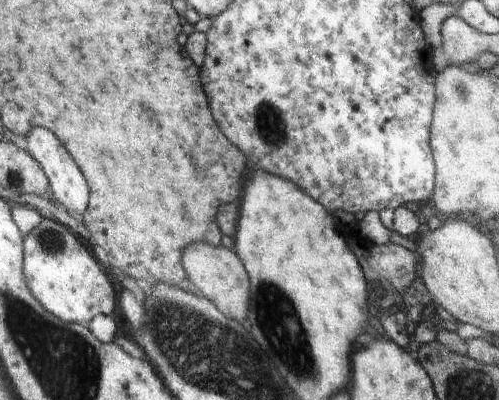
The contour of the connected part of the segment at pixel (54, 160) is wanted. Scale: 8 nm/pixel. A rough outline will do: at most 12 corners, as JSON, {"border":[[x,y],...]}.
{"border":[[43,127],[27,151],[51,179],[51,199],[83,213],[89,189],[61,141]]}

